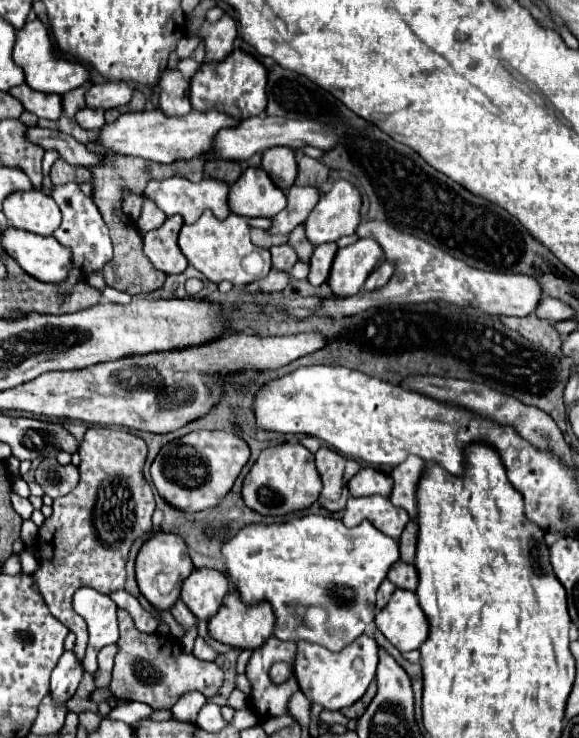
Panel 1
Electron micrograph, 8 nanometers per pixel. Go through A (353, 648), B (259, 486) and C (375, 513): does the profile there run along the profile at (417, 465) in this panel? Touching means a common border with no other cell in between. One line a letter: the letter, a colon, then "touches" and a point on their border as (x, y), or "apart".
A: apart
B: apart
C: touches (401, 507)

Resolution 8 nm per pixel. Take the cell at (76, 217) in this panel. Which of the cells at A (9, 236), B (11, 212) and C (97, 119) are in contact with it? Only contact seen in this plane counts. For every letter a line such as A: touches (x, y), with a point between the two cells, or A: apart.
A: touches (71, 256)
B: touches (59, 211)
C: apart

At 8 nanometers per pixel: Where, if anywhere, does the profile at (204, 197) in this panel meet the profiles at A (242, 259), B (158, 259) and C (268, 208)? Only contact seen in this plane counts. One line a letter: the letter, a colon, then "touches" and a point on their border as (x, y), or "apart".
A: touches (212, 214)
B: touches (179, 215)
C: touches (226, 199)

